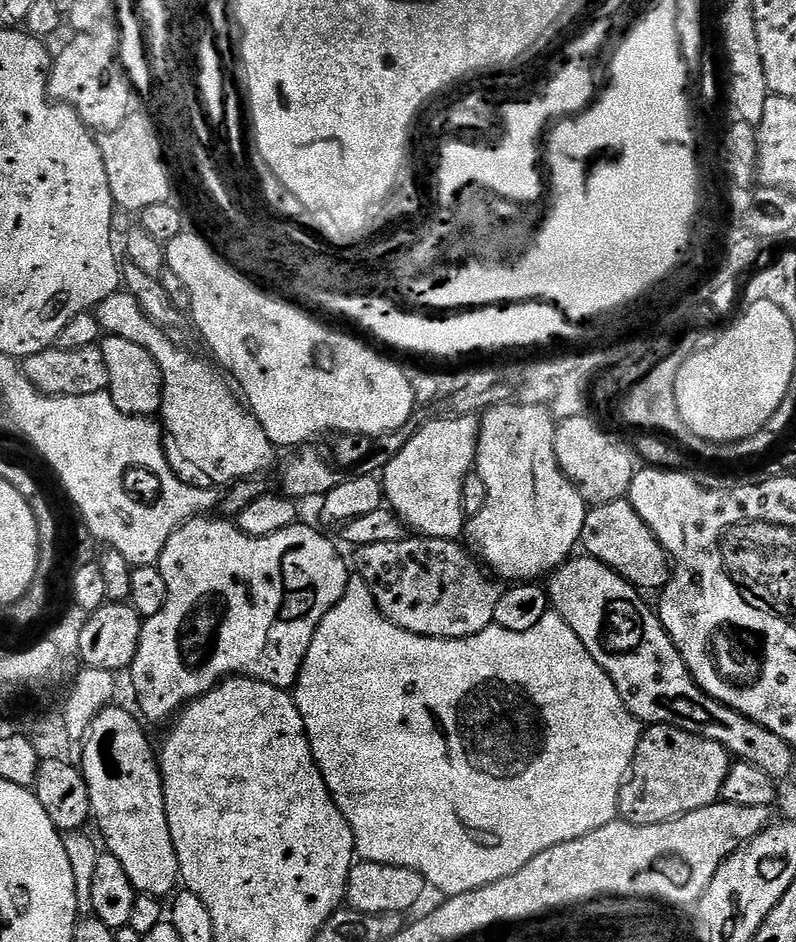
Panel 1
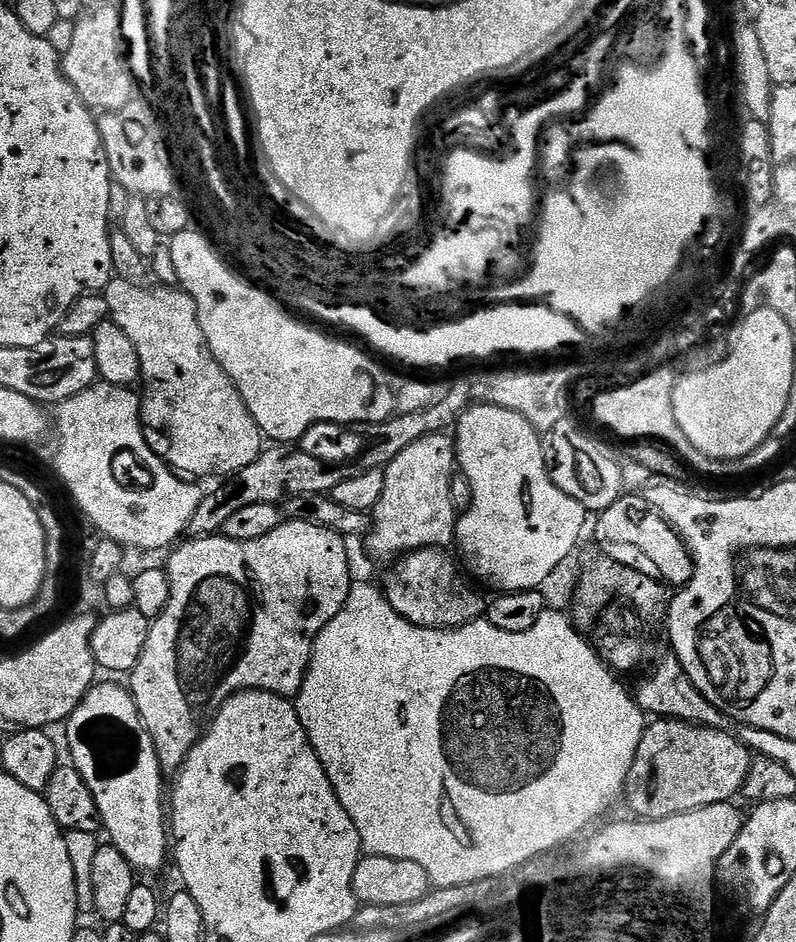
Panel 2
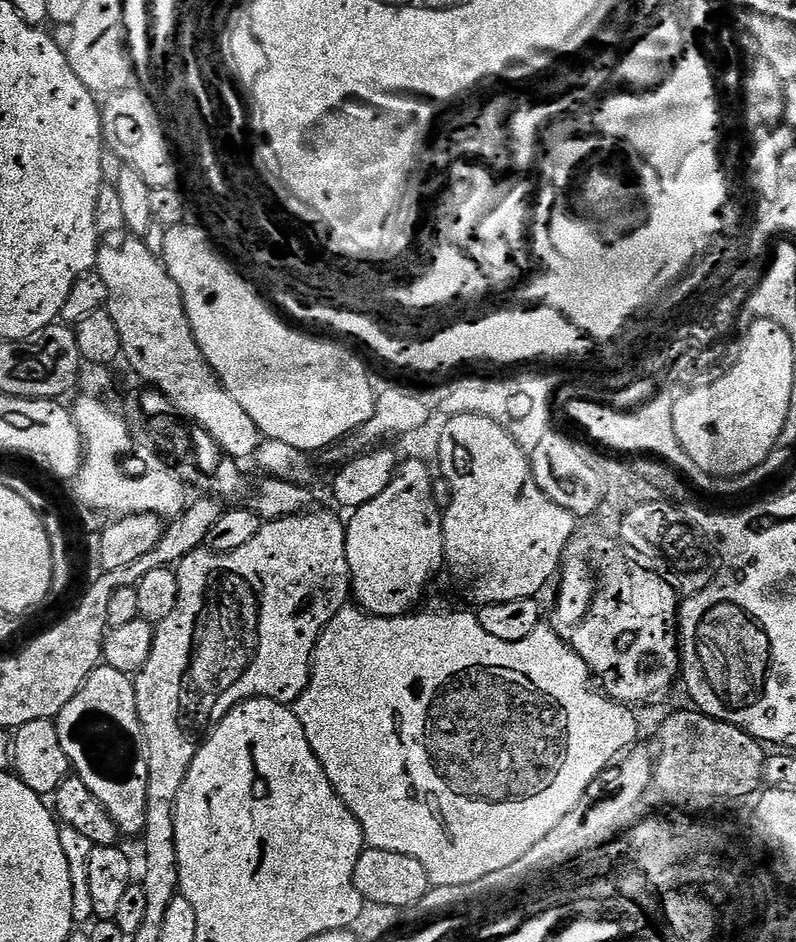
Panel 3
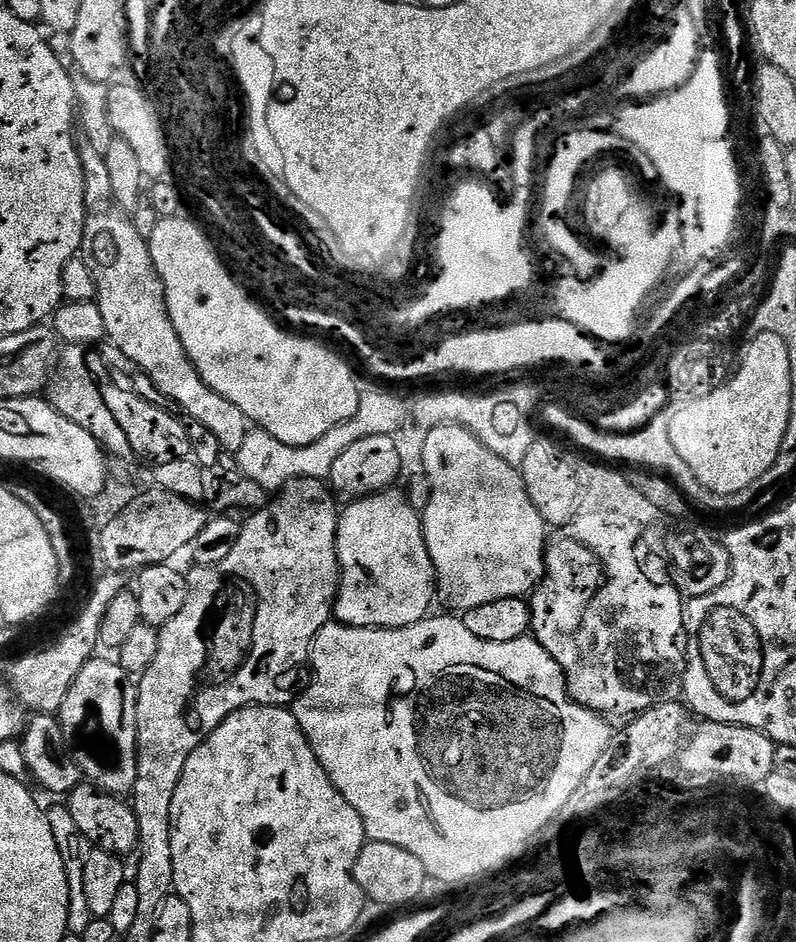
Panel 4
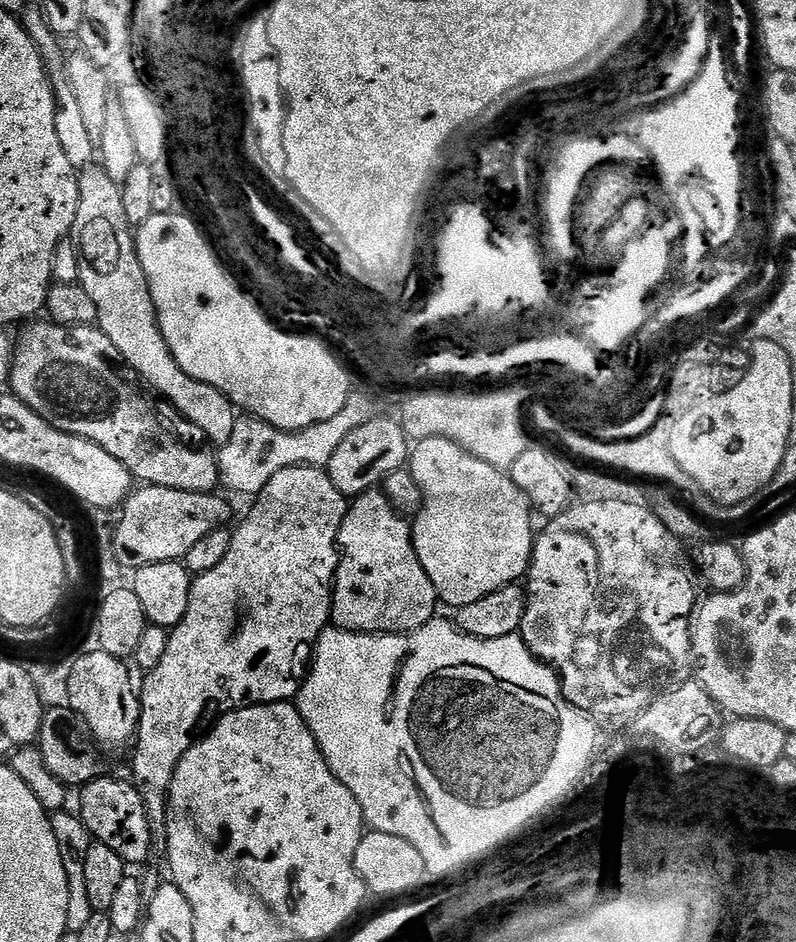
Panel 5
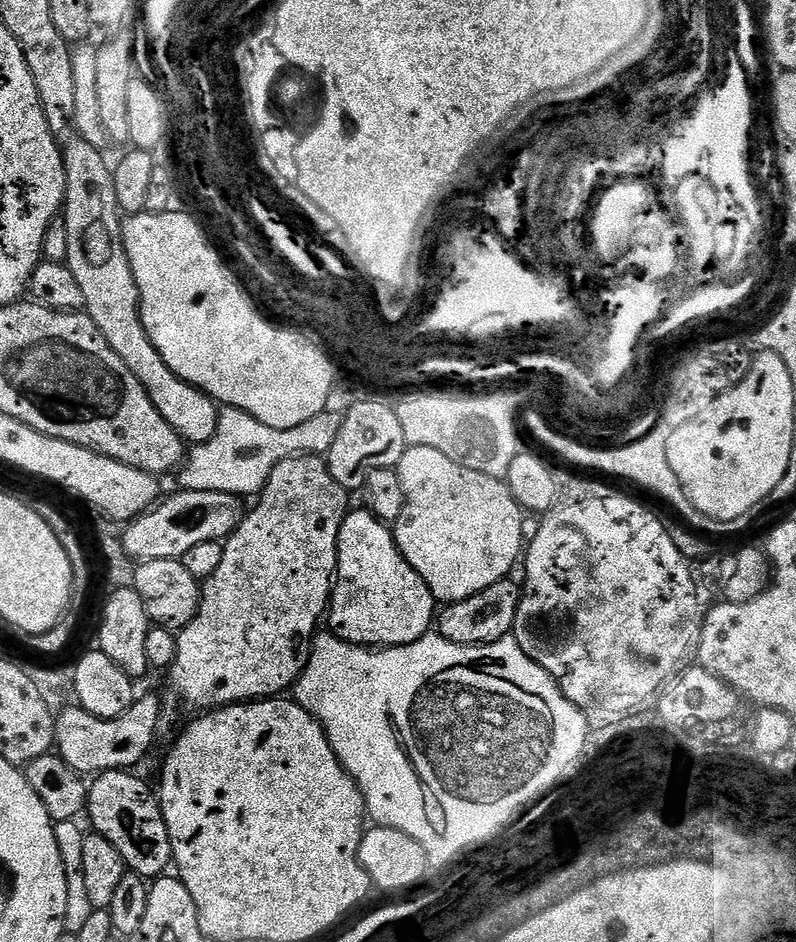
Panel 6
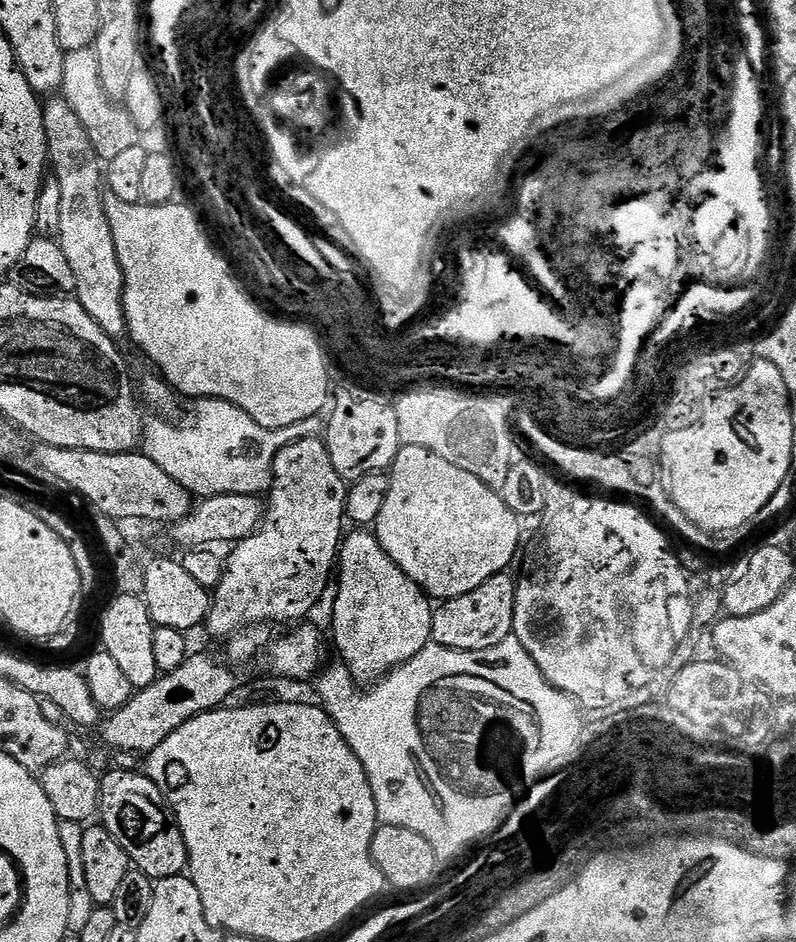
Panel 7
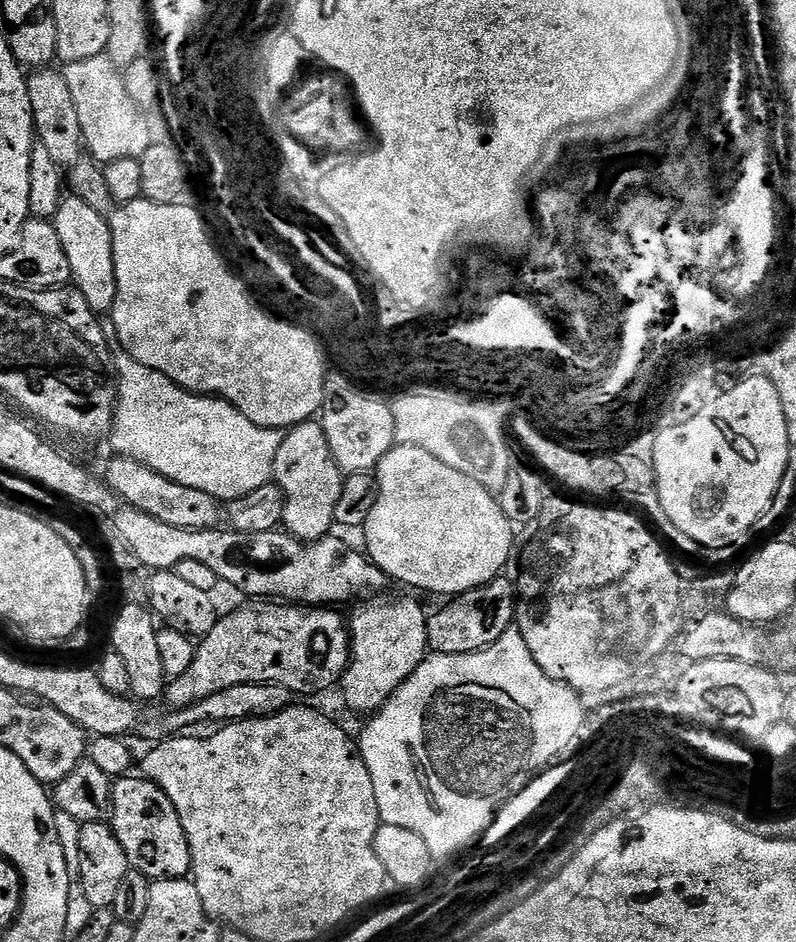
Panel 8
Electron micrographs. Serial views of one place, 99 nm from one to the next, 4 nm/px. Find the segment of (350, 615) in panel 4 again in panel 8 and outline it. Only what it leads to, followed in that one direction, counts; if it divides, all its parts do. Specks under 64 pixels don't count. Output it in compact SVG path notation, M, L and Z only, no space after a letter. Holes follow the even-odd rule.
M380 594L377 595L375 598L369 599L367 602L361 603L359 606L361 608L356 608L352 612L352 620L350 616L350 659L348 661L348 668L344 672L344 679L342 681L342 689L344 688L344 700L346 703L349 704L350 707L353 708L354 711L356 712L368 712L367 714L375 714L380 711L381 706L383 704L387 704L389 700L392 699L392 695L398 691L401 686L406 682L406 678L410 678L410 674L414 674L414 670L418 670L418 666L423 662L423 660L426 659L426 657L429 655L430 649L428 647L428 618L429 618L429 613L427 611L424 612L424 608L422 605L419 604L418 601L415 600L414 597L412 596L392 596L393 594Z

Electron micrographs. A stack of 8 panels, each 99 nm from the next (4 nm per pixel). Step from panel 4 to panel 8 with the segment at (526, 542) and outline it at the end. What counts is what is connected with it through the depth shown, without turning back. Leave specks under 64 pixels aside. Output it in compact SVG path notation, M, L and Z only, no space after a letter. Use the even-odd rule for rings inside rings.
M396 444L377 462L374 477L377 484L377 498L362 527L365 544L363 547L366 549L368 559L388 575L389 581L396 583L397 580L400 584L409 584L412 588L421 588L424 592L433 592L436 596L444 596L440 598L451 598L460 596L463 592L480 588L483 584L489 584L503 573L500 571L507 566L508 559L512 556L512 532L514 532L514 526L506 518L506 514L502 514L499 499L493 493L487 492L478 482L474 482L474 478L466 478L466 474L446 466L446 462L434 458L434 454L430 454L418 446L406 446L405 444Z

